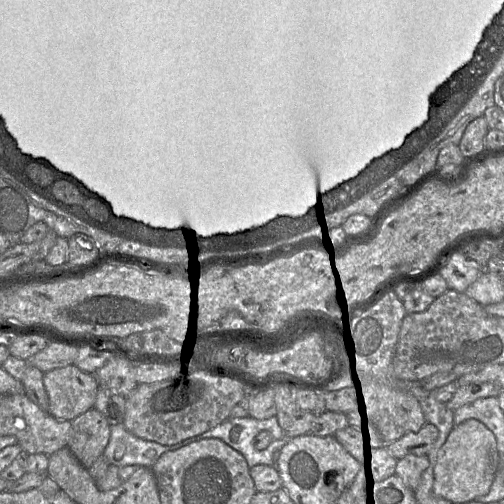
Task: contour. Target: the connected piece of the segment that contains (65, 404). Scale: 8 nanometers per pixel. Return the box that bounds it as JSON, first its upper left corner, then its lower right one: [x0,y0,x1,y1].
[43,364,101,421]

